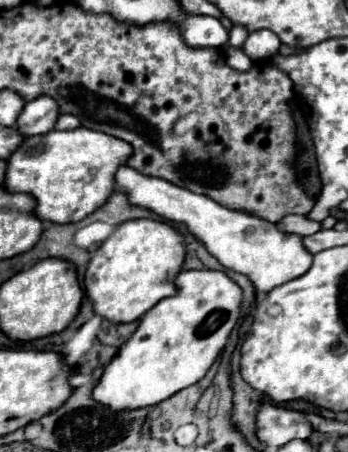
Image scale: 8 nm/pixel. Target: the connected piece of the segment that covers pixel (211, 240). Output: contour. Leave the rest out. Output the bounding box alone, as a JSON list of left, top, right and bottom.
[116,165,312,293]

